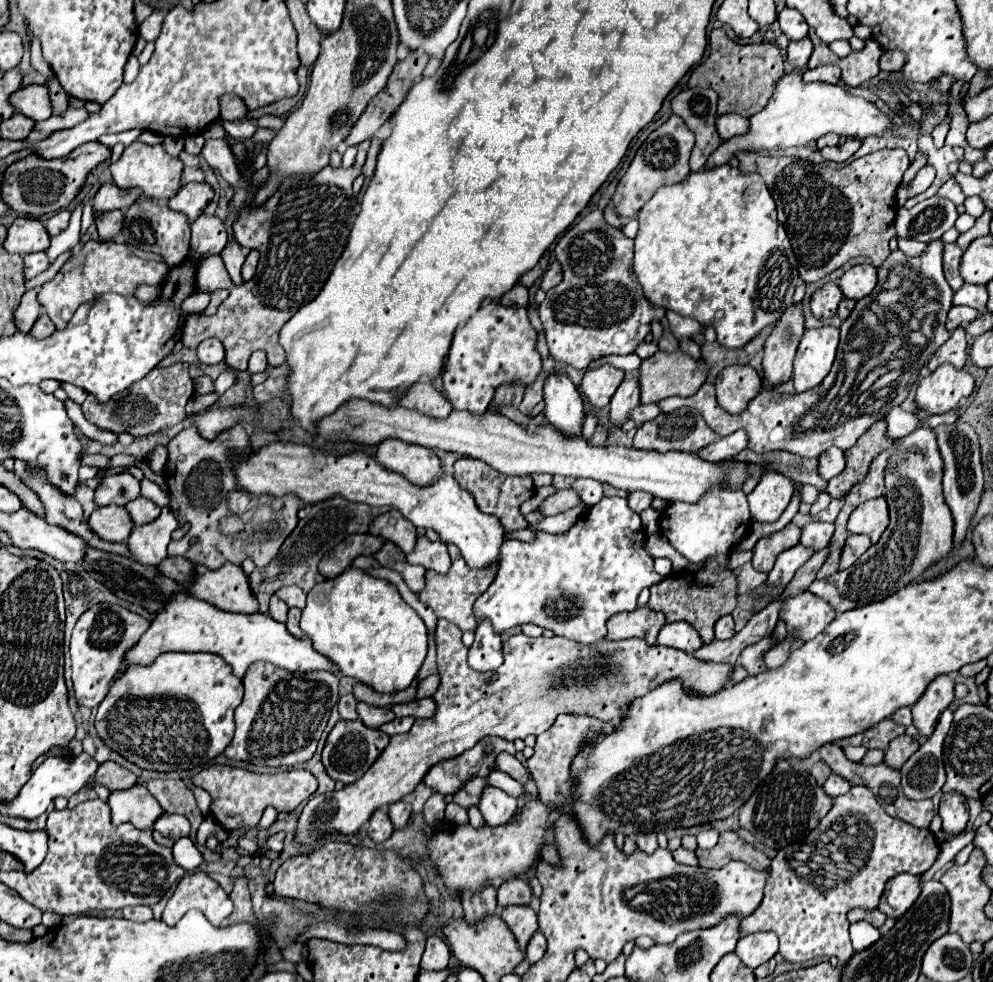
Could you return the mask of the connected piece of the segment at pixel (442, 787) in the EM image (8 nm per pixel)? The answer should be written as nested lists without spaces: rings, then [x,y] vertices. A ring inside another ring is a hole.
[[[487,736],[473,748],[465,750],[461,756],[437,762],[427,772],[423,782],[441,794],[455,794],[471,776],[487,776],[493,770],[495,756],[499,752],[515,754],[513,742],[497,736]],[[485,746],[493,746],[493,750],[485,752]]]

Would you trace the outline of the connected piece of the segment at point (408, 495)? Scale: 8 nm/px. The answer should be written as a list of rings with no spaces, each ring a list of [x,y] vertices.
[[[271,442],[259,450],[251,450],[249,454],[229,452],[227,460],[233,466],[233,474],[239,486],[253,496],[267,494],[283,498],[287,494],[295,494],[305,504],[317,504],[321,500],[333,498],[335,494],[341,494],[351,502],[365,502],[369,506],[393,506],[417,528],[433,528],[441,542],[455,544],[469,568],[481,570],[499,566],[501,544],[505,540],[501,520],[493,514],[481,512],[473,496],[459,488],[453,476],[441,476],[431,486],[419,488],[397,472],[383,468],[363,452],[327,456],[319,450],[295,442]]]

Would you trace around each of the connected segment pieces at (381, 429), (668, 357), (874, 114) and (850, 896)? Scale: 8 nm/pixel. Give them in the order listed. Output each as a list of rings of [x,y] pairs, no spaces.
[[[349,400],[335,414],[325,416],[319,422],[319,434],[331,440],[351,440],[361,444],[379,444],[385,438],[397,438],[409,444],[419,444],[425,448],[439,448],[447,452],[457,452],[465,456],[479,458],[487,462],[497,472],[509,476],[523,476],[535,472],[547,474],[563,474],[573,478],[593,478],[605,484],[611,484],[625,492],[649,492],[655,498],[663,500],[683,500],[695,502],[709,492],[709,488],[737,488],[745,484],[751,476],[751,462],[739,462],[735,458],[721,462],[707,462],[697,454],[687,452],[653,452],[653,450],[635,450],[623,446],[603,446],[597,448],[585,442],[581,436],[567,438],[555,432],[547,422],[537,432],[529,434],[523,426],[505,418],[503,414],[485,412],[483,416],[469,412],[451,412],[445,420],[435,420],[417,410],[407,410],[401,406],[385,408],[381,404],[373,404],[367,400]]]
[[[657,350],[651,358],[641,362],[639,368],[639,388],[641,388],[641,404],[651,404],[651,402],[661,402],[669,396],[693,396],[701,384],[707,378],[707,366],[705,362],[697,362],[685,352],[661,352]]]
[[[787,74],[777,82],[775,94],[769,100],[769,104],[749,118],[749,130],[741,136],[733,136],[729,140],[723,140],[719,148],[709,156],[707,168],[717,168],[723,164],[729,164],[737,156],[737,152],[745,150],[785,150],[785,148],[797,148],[807,146],[821,136],[835,132],[845,138],[865,140],[869,136],[881,136],[889,130],[893,130],[891,118],[881,112],[875,104],[867,102],[865,98],[851,96],[843,86],[831,86],[825,82],[811,82],[805,84],[801,80],[801,74]]]
[[[862,785],[852,786],[849,792],[835,798],[835,804],[833,804],[833,808],[829,810],[829,814],[827,814],[827,816],[819,822],[819,826],[805,838],[805,842],[789,844],[789,846],[785,846],[785,848],[781,848],[781,850],[777,852],[777,856],[775,856],[773,862],[771,862],[769,880],[767,880],[767,884],[765,884],[765,898],[763,898],[761,906],[759,906],[751,916],[747,916],[747,918],[741,920],[741,926],[739,926],[741,936],[753,934],[753,932],[761,932],[761,930],[771,930],[771,932],[777,934],[777,938],[779,938],[779,954],[781,954],[787,962],[805,962],[805,960],[813,960],[813,958],[819,958],[819,956],[837,956],[837,958],[839,958],[839,964],[845,964],[845,962],[853,956],[853,946],[849,937],[847,912],[849,912],[851,908],[857,908],[857,906],[859,906],[859,908],[877,908],[879,896],[881,896],[881,892],[883,892],[883,888],[885,888],[885,882],[887,882],[889,878],[893,878],[893,876],[897,876],[897,874],[901,874],[901,872],[923,874],[925,870],[929,870],[933,865],[938,857],[939,851],[939,845],[929,829],[923,828],[923,830],[921,830],[921,828],[911,828],[911,830],[907,830],[907,824],[905,824],[903,820],[897,820],[897,818],[889,816],[889,814],[881,808],[881,804],[877,802],[877,798],[875,798],[869,788]]]

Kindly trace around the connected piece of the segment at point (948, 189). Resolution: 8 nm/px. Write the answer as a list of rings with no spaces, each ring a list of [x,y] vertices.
[[[949,178],[949,180],[939,188],[937,194],[939,194],[941,198],[949,198],[953,204],[961,204],[961,202],[965,200],[965,196],[963,196],[959,184],[957,184],[953,178]]]

